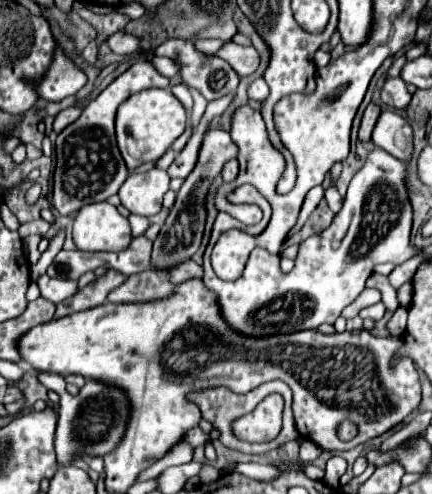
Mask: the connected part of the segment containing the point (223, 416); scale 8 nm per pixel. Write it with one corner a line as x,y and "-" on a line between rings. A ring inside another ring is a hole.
273,380
273,382
267,382
267,384
261,384
257,386
253,392
249,394
233,394
229,392
227,388
211,388
211,390
203,390
203,392
197,392
191,396
195,404
199,404
201,408
202,418
205,418
207,422
213,424
213,428
217,428
221,432
221,442
227,446
227,448
235,448
235,450
241,450
241,452
249,452
249,454
261,454
261,452
267,452
267,450
273,450
273,448
279,448
281,444
289,442
289,440
295,440
299,436
295,424
293,424
293,412
291,412
291,388
287,388
281,380
-
271,392
279,392
283,398
285,398
285,410
283,410
283,426
281,426
281,432
277,434
275,440
269,440
269,442
261,442
261,444
255,444
255,442
243,442
239,440
235,434
233,434
233,420
249,414
265,396
269,396

